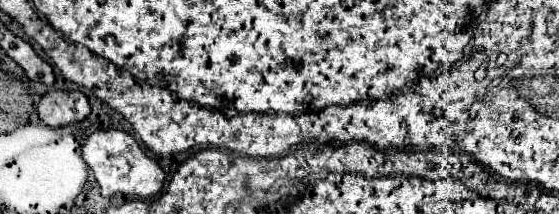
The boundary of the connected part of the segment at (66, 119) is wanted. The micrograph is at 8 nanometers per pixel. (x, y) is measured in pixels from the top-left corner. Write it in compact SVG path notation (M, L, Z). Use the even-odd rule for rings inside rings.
M55 90L41 98L37 112L43 124L53 128L65 128L73 122L85 120L91 112L91 106L83 92Z

